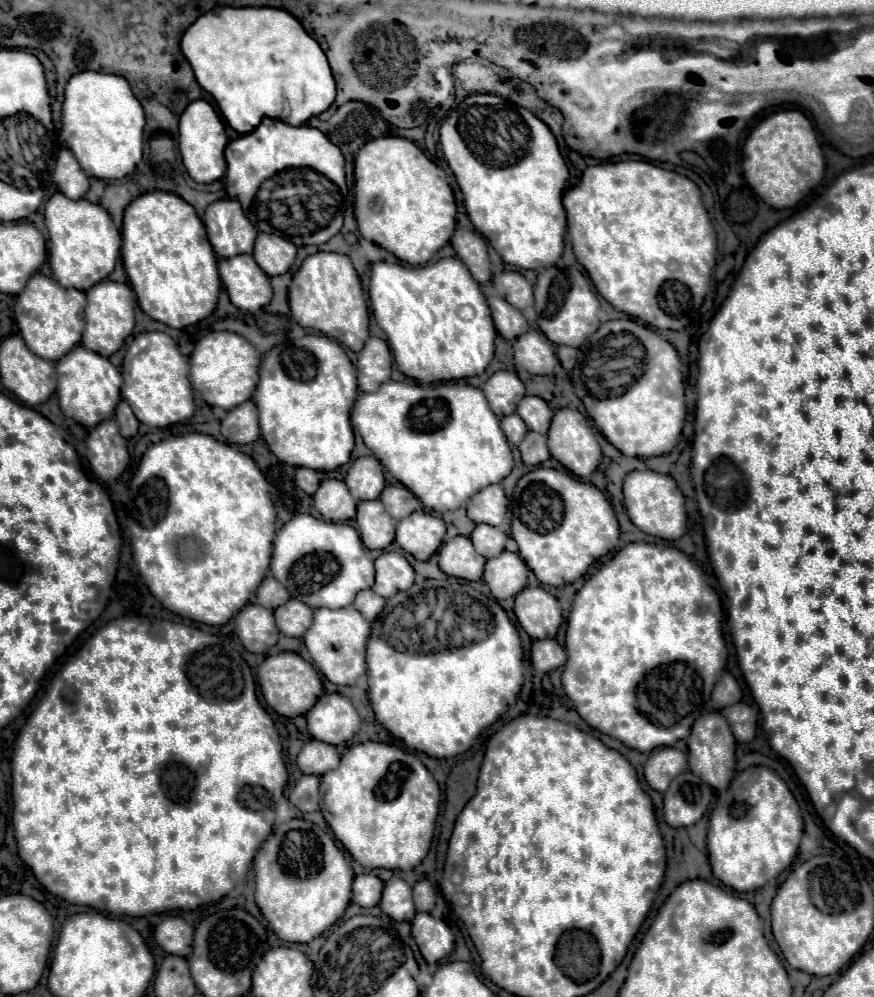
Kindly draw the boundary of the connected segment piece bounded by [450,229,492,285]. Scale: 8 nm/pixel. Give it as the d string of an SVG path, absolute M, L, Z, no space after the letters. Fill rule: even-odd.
M456 229L450 243L452 243L456 255L464 261L464 265L468 265L468 271L472 273L472 277L476 277L476 281L480 285L490 283L492 273L490 273L490 259L488 259L484 239L474 231Z

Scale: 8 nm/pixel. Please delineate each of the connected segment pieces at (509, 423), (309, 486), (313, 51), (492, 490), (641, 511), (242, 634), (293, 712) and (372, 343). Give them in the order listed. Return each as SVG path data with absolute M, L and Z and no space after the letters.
M512 413L508 417L502 417L500 425L502 425L502 431L504 431L506 439L510 443L514 443L514 445L518 445L524 439L526 431L528 431L528 427L524 425L524 421L520 421L520 417L516 413Z
M298 467L298 469L296 469L296 485L298 485L304 493L314 495L316 489L318 489L318 485L320 485L320 481L322 481L322 475L320 475L318 471L308 469L308 467Z
M216 7L188 27L180 47L198 83L216 99L228 125L238 133L250 133L262 117L302 125L334 103L336 83L326 55L282 9Z
M488 485L486 489L478 491L466 505L468 517L474 523L488 523L488 525L500 525L504 521L508 499L504 495L502 485Z
M636 469L624 479L624 505L630 521L644 533L676 541L686 533L686 499L670 475L660 475L648 469Z
M248 603L236 617L236 629L242 645L250 653L264 653L274 647L278 641L278 629L274 623L272 609L264 609L262 605Z
M278 653L266 657L264 663L258 667L258 683L266 703L284 717L306 715L308 709L312 709L312 705L324 693L316 669L308 661L304 661L298 653Z
M370 337L364 349L358 353L356 371L358 371L358 387L364 393L372 393L384 381L388 381L392 371L392 355L386 341L382 341L380 337Z

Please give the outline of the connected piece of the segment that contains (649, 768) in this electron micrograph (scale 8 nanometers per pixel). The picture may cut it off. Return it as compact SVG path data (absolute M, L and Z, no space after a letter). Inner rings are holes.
M663 746L648 754L648 761L644 765L644 779L646 783L664 793L674 777L678 777L686 769L686 755L673 746Z

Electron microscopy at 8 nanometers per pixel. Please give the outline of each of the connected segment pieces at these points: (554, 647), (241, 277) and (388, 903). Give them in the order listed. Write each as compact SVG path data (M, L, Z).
M556 639L534 641L534 645L532 645L532 665L534 665L534 669L548 673L548 671L562 667L564 663L566 663L566 653L558 645Z
M236 255L218 261L220 279L226 285L230 301L248 313L266 307L272 299L270 277L256 265L252 255Z
M392 877L384 885L380 909L394 921L412 921L412 917L416 915L412 901L412 887L404 879Z

